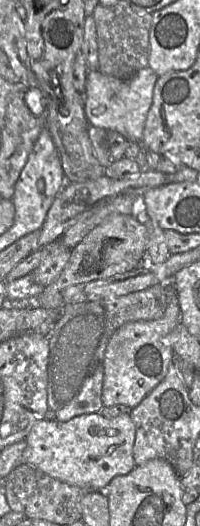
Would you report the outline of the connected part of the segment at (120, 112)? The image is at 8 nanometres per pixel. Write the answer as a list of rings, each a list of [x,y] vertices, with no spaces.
[[[149,66],[139,70],[128,80],[105,75],[99,70],[88,70],[84,104],[89,126],[114,130],[129,141],[141,142],[144,123],[153,101],[154,86],[158,77]]]

